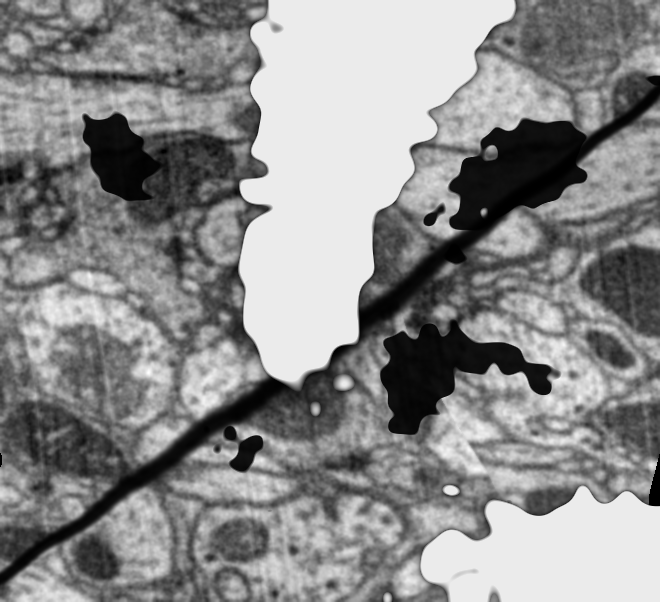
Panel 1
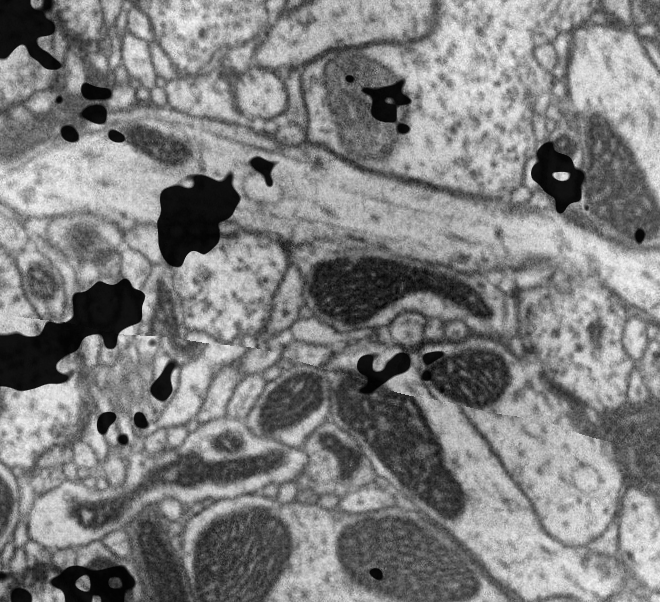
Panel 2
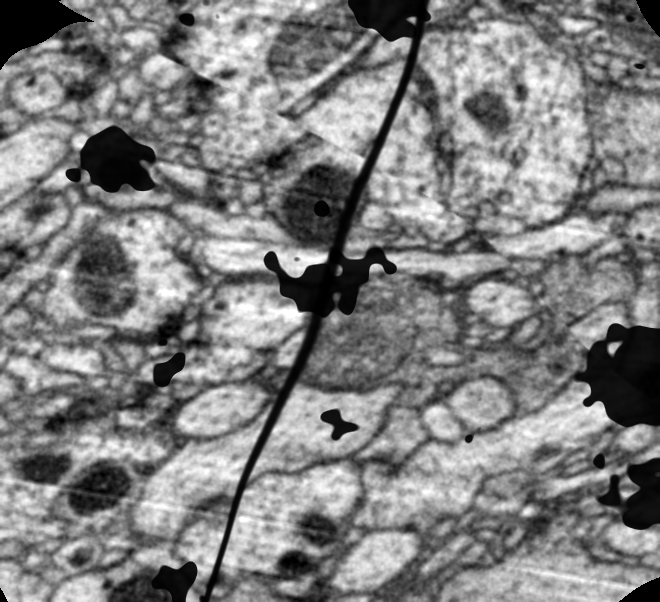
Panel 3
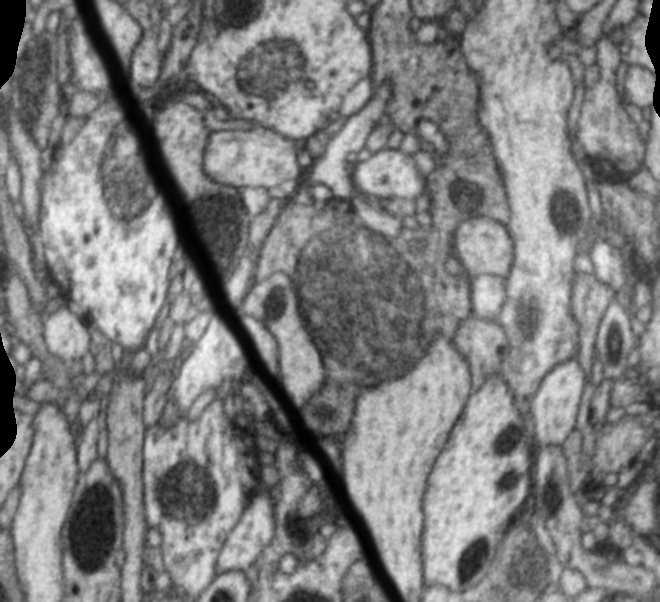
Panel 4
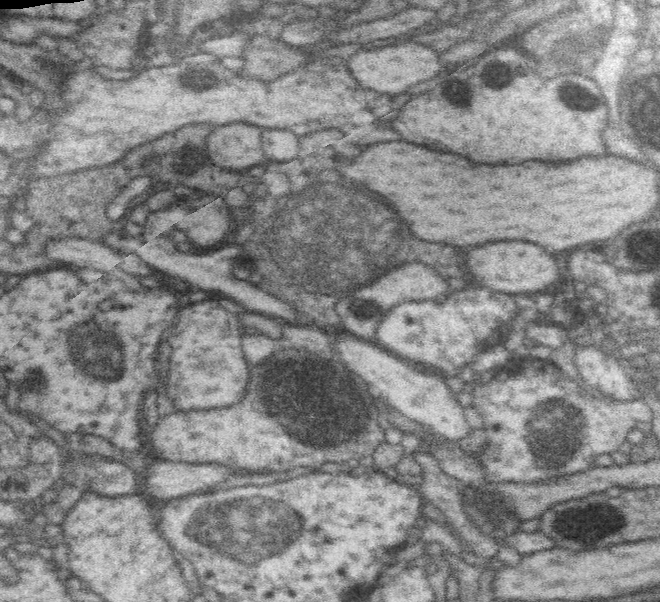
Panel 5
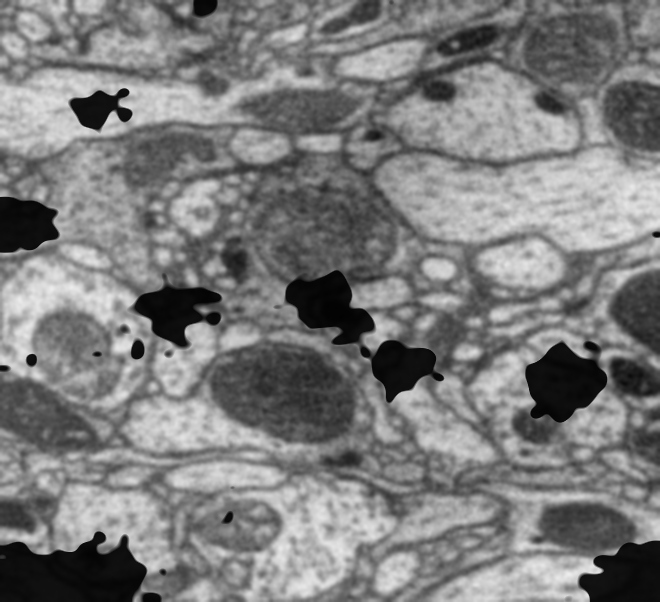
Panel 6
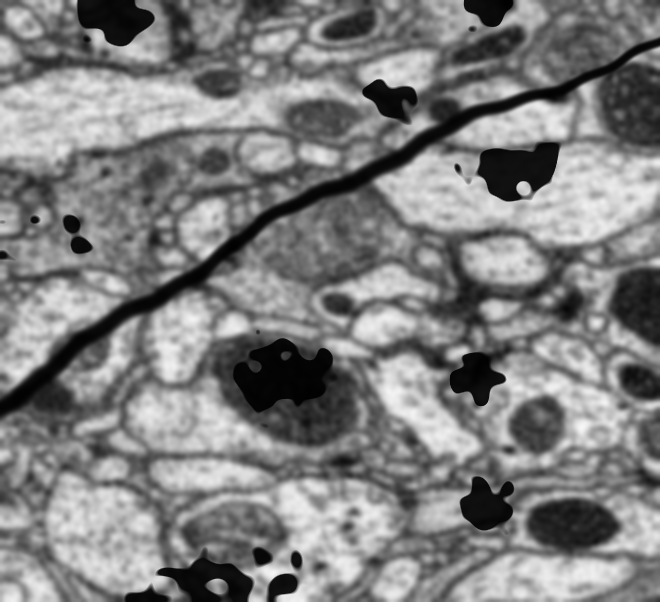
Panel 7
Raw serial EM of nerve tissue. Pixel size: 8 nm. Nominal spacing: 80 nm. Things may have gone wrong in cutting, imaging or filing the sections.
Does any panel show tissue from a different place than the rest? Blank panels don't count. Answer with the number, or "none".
2

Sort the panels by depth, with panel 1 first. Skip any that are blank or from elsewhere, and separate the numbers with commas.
1, 6, 7, 4, 5, 3

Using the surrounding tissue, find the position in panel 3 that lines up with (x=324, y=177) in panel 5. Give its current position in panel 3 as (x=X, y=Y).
(x=392, y=382)

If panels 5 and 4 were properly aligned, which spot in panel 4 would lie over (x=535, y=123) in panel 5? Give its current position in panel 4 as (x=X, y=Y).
(x=452, y=522)

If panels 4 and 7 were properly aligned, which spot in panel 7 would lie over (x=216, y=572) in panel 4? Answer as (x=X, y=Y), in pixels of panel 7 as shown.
(x=611, y=395)

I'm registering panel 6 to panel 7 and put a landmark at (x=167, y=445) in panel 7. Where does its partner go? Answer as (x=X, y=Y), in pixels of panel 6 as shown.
(x=174, y=455)

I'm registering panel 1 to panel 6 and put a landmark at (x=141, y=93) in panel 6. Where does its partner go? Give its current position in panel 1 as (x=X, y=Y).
(x=149, y=103)

